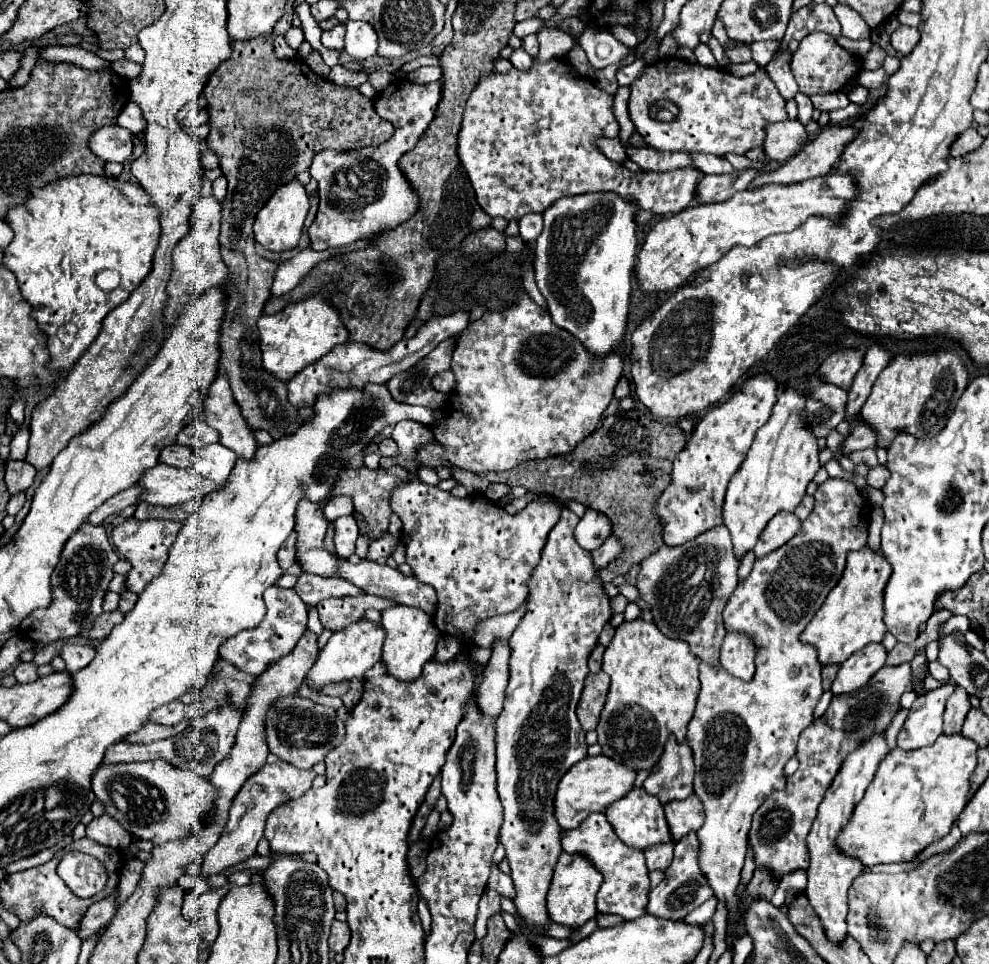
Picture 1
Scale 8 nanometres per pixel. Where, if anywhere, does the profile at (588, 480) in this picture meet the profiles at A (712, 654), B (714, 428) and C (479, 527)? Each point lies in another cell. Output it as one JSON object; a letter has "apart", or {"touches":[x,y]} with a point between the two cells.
{"A":{"touches":[650,553]},"B":{"touches":[664,490]},"C":{"touches":[555,501]}}

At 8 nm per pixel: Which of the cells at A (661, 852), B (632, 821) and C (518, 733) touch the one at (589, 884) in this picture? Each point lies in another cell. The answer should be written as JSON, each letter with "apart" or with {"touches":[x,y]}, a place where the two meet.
{"A":"apart","B":"apart","C":{"touches":[548,887]}}

